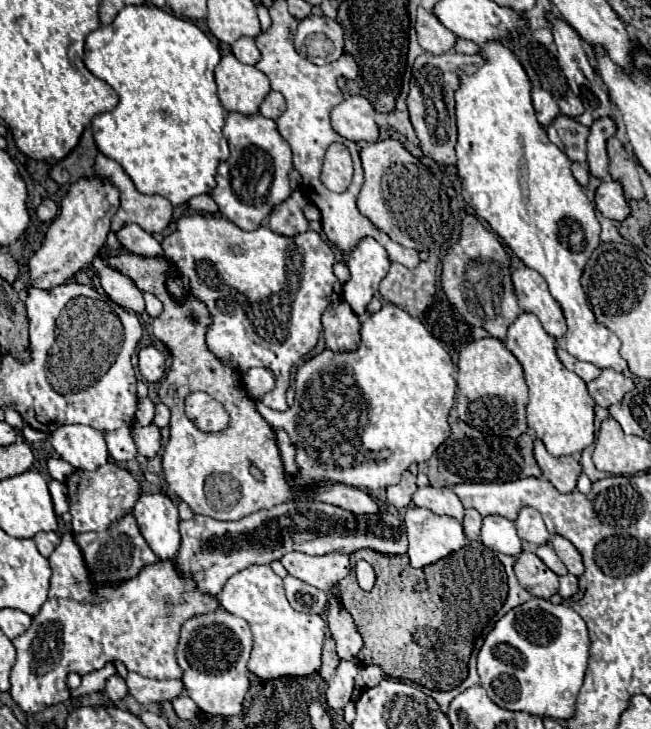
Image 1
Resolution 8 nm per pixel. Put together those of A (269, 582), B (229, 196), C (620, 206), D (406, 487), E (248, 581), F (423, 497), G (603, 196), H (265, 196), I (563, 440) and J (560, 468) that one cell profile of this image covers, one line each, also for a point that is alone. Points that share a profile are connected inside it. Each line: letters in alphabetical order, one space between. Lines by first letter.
A E
B H
C G
D
F
I
J

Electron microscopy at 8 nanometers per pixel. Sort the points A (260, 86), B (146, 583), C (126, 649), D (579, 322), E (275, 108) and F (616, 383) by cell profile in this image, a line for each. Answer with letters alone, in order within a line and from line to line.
A
B C
D
E
F

